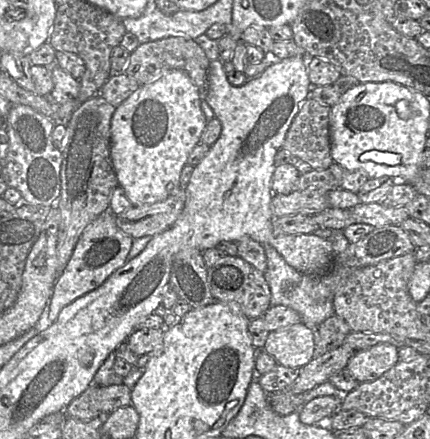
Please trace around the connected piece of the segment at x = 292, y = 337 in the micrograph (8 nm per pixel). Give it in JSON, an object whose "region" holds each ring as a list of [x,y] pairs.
{"region":[[[304,323],[282,327],[269,333],[264,349],[279,365],[302,368],[314,358],[314,331]]]}

